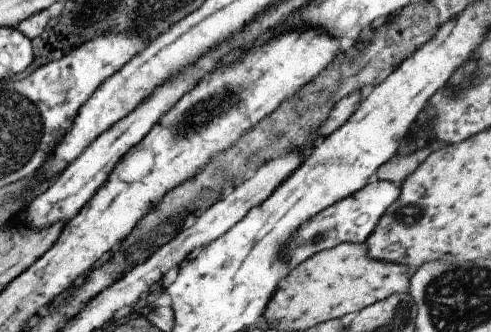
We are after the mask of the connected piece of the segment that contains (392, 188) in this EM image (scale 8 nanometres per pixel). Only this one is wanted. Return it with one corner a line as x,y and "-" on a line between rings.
373,178
360,191
345,197
335,204
329,205
326,209
308,218
292,234
292,237
285,241
281,249
281,255
287,261
288,267
292,269
303,261
311,258
322,250
329,250
344,242
364,244
366,238
376,227
377,221
384,215
384,212
396,201
400,188
388,180

